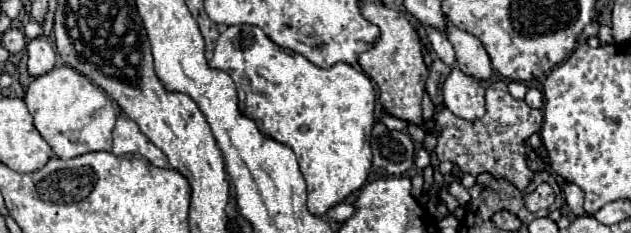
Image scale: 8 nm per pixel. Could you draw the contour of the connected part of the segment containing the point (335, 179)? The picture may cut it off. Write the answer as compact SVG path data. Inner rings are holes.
M229 26L217 40L213 58L209 62L211 68L225 70L235 86L239 110L255 120L259 130L289 146L297 162L301 166L301 174L307 182L307 208L313 216L327 214L329 208L343 202L353 192L361 190L367 182L371 170L371 126L375 122L375 98L373 98L373 84L371 80L355 70L351 64L335 64L331 68L317 68L307 58L295 52L285 52L277 44L273 44L259 26Z

